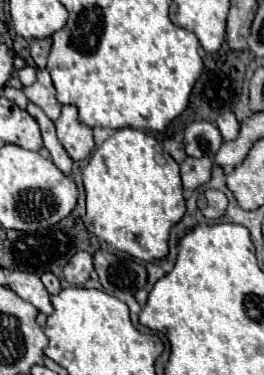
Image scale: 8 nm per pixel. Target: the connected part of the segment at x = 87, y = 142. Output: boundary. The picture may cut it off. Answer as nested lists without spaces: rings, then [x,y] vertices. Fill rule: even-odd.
[[[75,106],[61,108],[61,116],[55,120],[55,128],[57,128],[57,138],[59,138],[61,146],[67,150],[67,154],[75,162],[85,160],[93,152],[93,148],[95,148],[93,130],[77,120]]]

